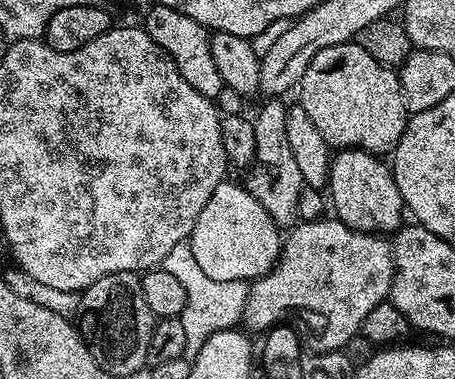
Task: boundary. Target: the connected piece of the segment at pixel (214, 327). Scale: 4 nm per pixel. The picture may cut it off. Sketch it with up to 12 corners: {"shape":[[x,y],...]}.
{"shape":[[190,245],[161,269],[184,285],[183,357],[194,361],[209,336],[241,323],[249,282],[213,280]]}

